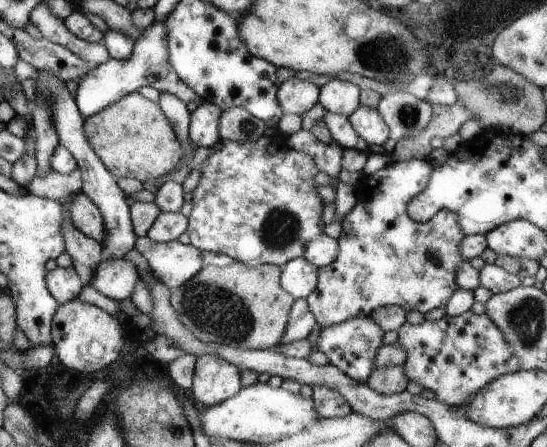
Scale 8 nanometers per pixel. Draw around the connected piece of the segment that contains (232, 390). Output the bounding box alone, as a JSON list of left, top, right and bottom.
[191,355,242,407]

